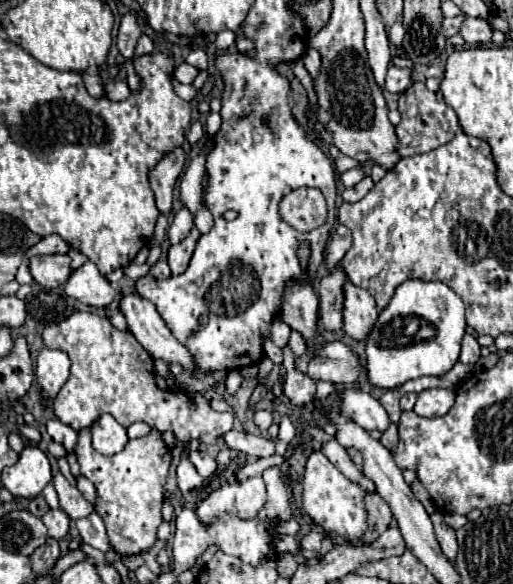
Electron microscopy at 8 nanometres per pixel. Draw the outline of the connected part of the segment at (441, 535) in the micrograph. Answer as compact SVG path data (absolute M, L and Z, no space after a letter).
M434 513L434 531L436 531L436 539L438 539L442 551L444 551L446 557L454 563L454 557L456 557L456 551L458 551L456 537L454 537L454 529L450 529L450 527L444 523L444 517L442 517L440 513Z

